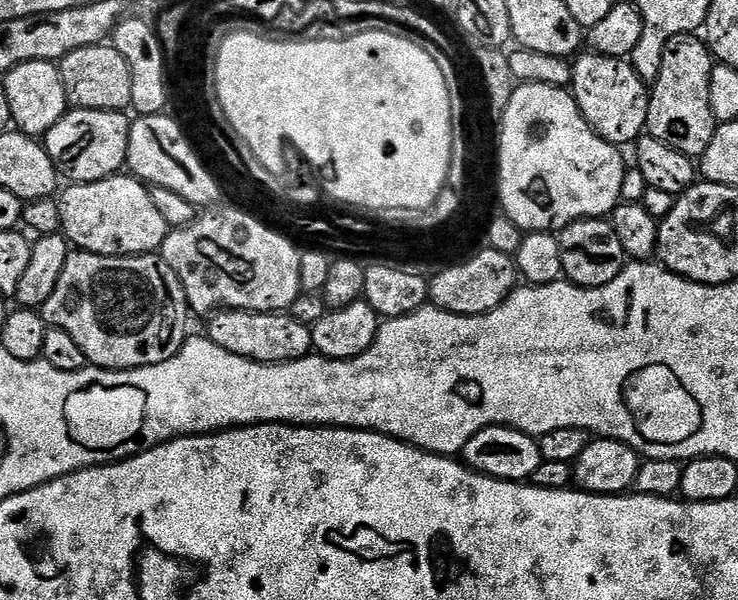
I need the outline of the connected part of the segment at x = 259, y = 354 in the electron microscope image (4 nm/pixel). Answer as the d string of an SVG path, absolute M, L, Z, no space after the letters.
M221 310L215 313L207 321L207 324L207 339L213 340L218 346L222 346L222 350L226 350L230 354L238 354L242 358L253 360L259 364L285 364L286 362L294 362L311 356L314 352L311 327L289 315L288 312L234 312Z

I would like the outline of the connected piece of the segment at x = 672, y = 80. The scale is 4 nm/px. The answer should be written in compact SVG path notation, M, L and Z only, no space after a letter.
M699 35L675 36L666 42L662 70L658 70L658 78L651 85L648 97L647 135L693 158L704 153L718 127L710 110L710 74L713 63L714 57Z

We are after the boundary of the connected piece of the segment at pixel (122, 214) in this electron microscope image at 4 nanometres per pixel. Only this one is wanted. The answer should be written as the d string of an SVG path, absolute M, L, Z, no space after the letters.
M131 174L107 176L105 180L89 184L69 183L67 187L58 196L62 210L60 227L69 245L81 252L143 256L159 250L168 237L169 226L154 207L151 191Z

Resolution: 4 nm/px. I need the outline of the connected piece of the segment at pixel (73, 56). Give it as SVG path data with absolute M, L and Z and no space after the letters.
M105 42L86 46L82 50L74 50L58 61L62 74L62 86L66 86L66 98L72 108L86 110L106 110L107 112L123 112L131 109L130 98L130 66L122 54Z

